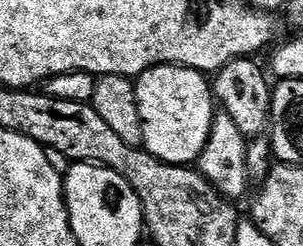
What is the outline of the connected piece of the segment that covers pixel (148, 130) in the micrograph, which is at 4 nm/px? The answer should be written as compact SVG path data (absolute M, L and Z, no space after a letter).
M158 65L137 78L138 106L144 127L142 148L169 165L193 166L208 143L216 112L216 98L207 74L182 65Z

